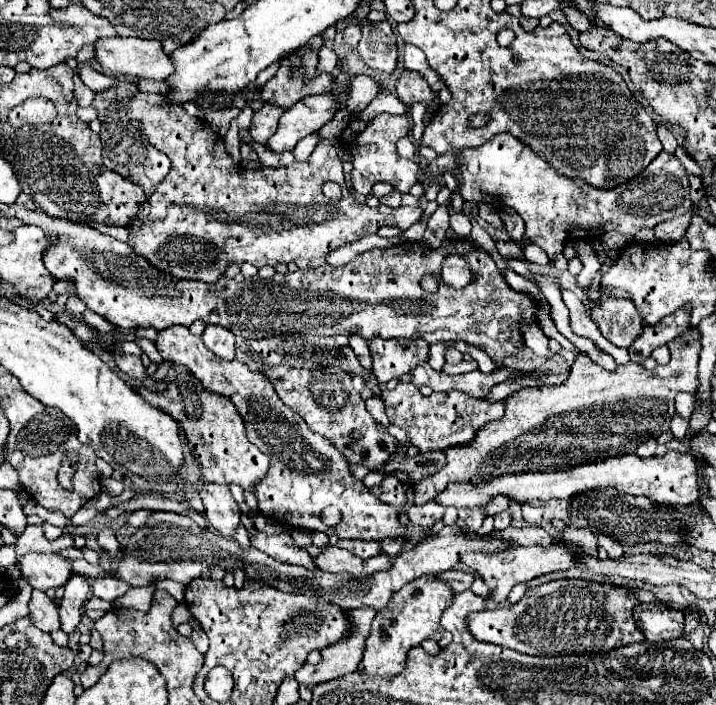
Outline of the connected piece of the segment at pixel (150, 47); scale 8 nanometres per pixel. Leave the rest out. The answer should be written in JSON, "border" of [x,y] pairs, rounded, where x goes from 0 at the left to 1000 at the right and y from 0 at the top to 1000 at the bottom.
{"border":[[[142,52],[131,61],[131,87],[142,95],[151,98],[154,104],[162,106],[176,106],[176,109],[207,109],[226,115],[232,112],[240,101],[243,92],[237,89],[237,81],[226,72],[223,58],[207,58],[207,55],[193,55],[193,52]]]}

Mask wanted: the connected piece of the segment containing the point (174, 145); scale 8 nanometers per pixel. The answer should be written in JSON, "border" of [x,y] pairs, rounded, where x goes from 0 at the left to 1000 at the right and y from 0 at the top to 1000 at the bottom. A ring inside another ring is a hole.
{"border":[[[190,132],[187,138],[176,140],[176,149],[184,149],[184,166],[198,174],[196,186],[201,197],[207,197],[207,203],[221,214],[232,217],[240,228],[232,254],[218,265],[212,279],[207,279],[196,291],[193,313],[184,322],[187,333],[182,348],[193,362],[204,365],[223,384],[232,384],[246,396],[274,396],[299,401],[304,393],[313,390],[318,373],[338,376],[341,370],[346,370],[358,379],[366,379],[405,373],[416,365],[444,367],[455,365],[455,359],[464,353],[525,330],[525,325],[534,319],[550,319],[567,328],[575,316],[584,316],[592,308],[589,294],[514,294],[511,288],[497,285],[483,271],[478,228],[472,223],[472,197],[450,197],[430,228],[411,228],[402,237],[366,237],[360,243],[349,243],[335,234],[327,234],[327,228],[313,211],[310,194],[299,189],[288,172],[265,166],[249,152],[226,152],[221,143],[229,143],[226,138],[221,138],[221,132]],[[453,257],[469,257],[478,265],[478,279],[461,285],[450,274]]]}

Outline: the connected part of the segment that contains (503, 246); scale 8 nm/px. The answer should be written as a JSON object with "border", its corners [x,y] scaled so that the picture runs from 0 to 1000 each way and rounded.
{"border":[[[694,342],[691,343],[696,357],[701,365],[723,365],[725,367],[732,367],[732,360],[726,350],[718,342]]]}

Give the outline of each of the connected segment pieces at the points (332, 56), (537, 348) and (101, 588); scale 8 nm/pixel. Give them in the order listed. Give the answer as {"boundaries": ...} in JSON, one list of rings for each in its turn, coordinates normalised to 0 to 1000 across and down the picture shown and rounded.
{"boundaries":[[[[450,65],[444,71],[444,78],[446,78],[444,99],[462,104],[472,89],[472,82],[468,74],[454,65]]],[[[732,461],[729,464],[732,467],[732,478],[735,478],[735,492],[737,495],[743,495],[751,506],[757,506],[757,509],[768,509],[771,506],[771,498],[765,495],[765,492],[760,492],[763,487],[760,487],[760,475],[757,475],[757,470],[754,470],[754,464],[751,461]]],[[[140,818],[140,821],[131,821],[131,827],[128,827],[128,841],[154,855],[162,847],[170,847],[179,835],[182,835],[182,830],[176,830],[168,821],[159,821],[159,818]]]]}

